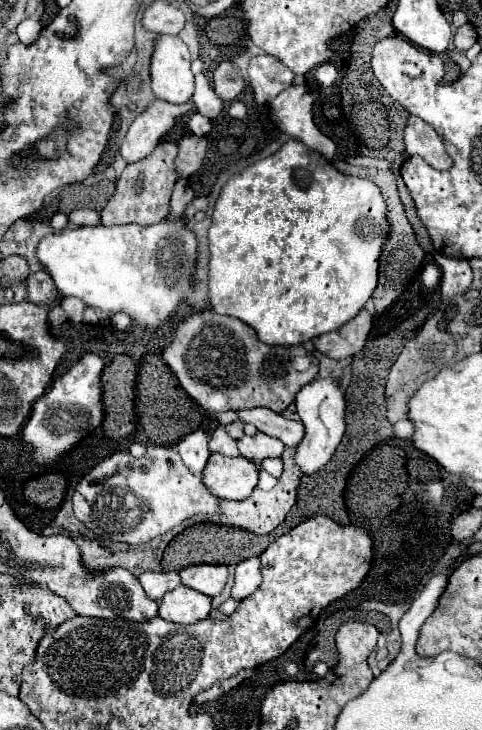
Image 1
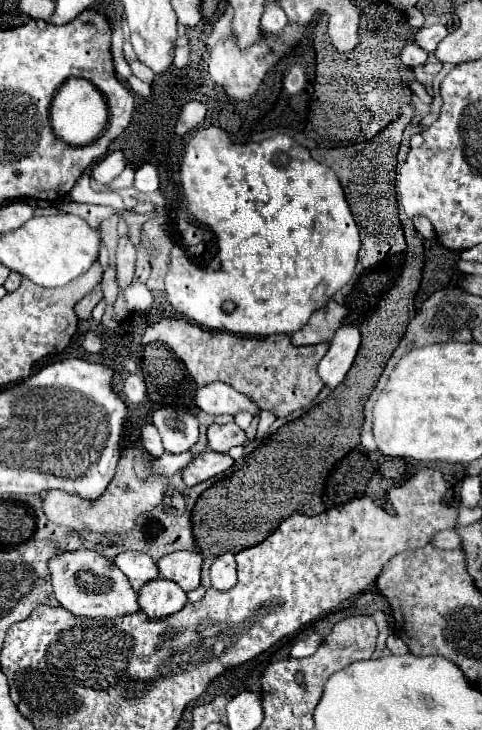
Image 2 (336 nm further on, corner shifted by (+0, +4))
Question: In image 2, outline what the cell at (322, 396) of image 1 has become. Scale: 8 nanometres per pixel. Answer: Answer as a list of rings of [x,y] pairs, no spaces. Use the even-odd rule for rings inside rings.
[[[341,326],[339,332],[335,332],[325,358],[319,362],[317,368],[325,386],[329,388],[339,386],[339,382],[345,378],[345,374],[353,364],[359,342],[361,336],[359,336],[359,328],[355,326]]]

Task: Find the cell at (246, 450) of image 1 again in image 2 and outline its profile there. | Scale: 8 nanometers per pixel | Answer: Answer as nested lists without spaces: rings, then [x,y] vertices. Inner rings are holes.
[[[211,424],[207,430],[207,444],[213,452],[227,452],[233,446],[241,446],[245,442],[245,432],[235,424]]]

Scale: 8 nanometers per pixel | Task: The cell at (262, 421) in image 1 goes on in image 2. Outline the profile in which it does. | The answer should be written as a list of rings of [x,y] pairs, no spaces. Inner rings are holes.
[[[211,382],[207,386],[197,388],[193,402],[199,410],[219,416],[219,414],[237,414],[239,410],[247,410],[253,416],[259,414],[259,408],[255,402],[251,402],[247,396],[239,394],[235,388],[231,388],[225,382]]]

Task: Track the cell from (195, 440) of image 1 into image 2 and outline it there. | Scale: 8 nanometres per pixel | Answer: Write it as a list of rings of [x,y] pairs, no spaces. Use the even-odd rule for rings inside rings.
[[[159,408],[153,414],[153,424],[157,426],[165,452],[179,454],[195,446],[199,438],[197,418],[181,408]]]

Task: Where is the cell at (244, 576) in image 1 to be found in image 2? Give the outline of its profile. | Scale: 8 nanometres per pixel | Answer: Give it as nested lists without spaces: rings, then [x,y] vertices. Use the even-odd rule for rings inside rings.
[[[231,552],[215,558],[211,564],[211,584],[217,590],[229,590],[237,582],[237,568],[235,568],[235,556]]]

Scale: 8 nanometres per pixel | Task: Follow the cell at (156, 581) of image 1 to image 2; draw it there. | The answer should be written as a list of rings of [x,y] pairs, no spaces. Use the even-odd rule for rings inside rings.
[[[123,552],[113,558],[115,566],[129,578],[133,590],[139,590],[145,582],[155,580],[159,576],[157,564],[147,556],[139,552]]]

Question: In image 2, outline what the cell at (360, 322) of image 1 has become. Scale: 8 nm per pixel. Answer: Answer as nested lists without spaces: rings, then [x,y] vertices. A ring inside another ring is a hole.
[[[329,300],[323,308],[315,310],[307,324],[291,334],[291,344],[295,346],[307,346],[307,344],[319,344],[319,342],[329,342],[337,328],[341,326],[345,318],[345,308],[333,300]]]

